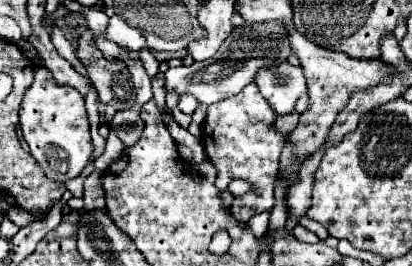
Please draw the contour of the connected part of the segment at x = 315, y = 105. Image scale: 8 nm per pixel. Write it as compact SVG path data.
M291 28L289 30L289 44L293 54L299 58L299 64L305 72L307 78L307 88L309 88L309 108L301 114L301 120L297 124L297 128L291 132L291 140L297 146L297 166L293 170L293 174L299 172L299 162L305 158L305 154L313 154L321 142L327 140L329 128L335 122L337 114L341 112L341 106L345 106L345 102L349 102L351 94L361 92L361 90L371 90L373 86L377 86L377 82L389 82L389 78L393 78L387 70L389 64L385 64L381 58L375 60L353 60L347 54L341 52L333 52L327 48L317 46L315 42L311 42L309 38L305 38L305 34L301 34L299 30Z

